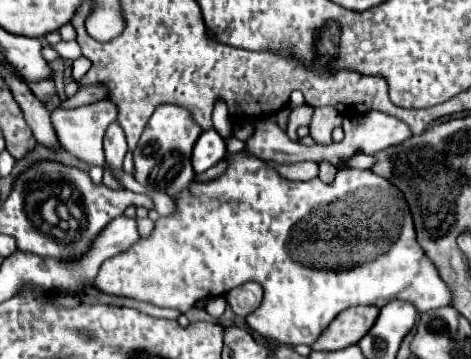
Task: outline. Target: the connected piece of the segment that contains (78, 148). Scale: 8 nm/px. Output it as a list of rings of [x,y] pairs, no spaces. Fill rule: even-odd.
[[[109,99],[91,103],[91,105],[83,105],[83,107],[75,107],[75,109],[53,109],[51,111],[51,123],[55,129],[55,135],[59,139],[59,143],[73,155],[77,155],[79,159],[83,159],[85,163],[91,165],[103,165],[105,155],[103,155],[103,133],[107,129],[109,123],[113,123],[117,119],[117,105],[111,103]]]

